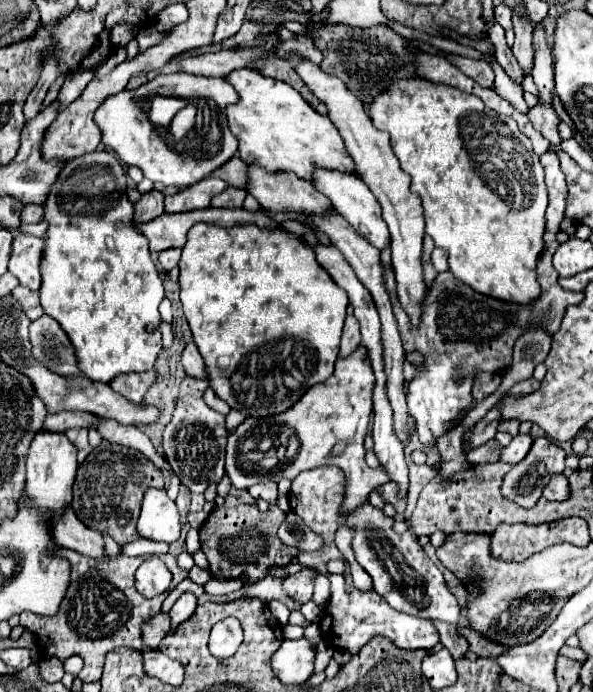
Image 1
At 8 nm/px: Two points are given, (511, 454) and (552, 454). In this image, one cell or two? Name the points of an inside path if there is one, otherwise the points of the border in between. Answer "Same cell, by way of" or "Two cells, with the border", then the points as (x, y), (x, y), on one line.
Two cells, with the border (514, 466), (517, 465), (517, 463), (520, 463), (525, 458), (525, 455), (528, 455), (529, 449), (532, 447), (534, 440)

